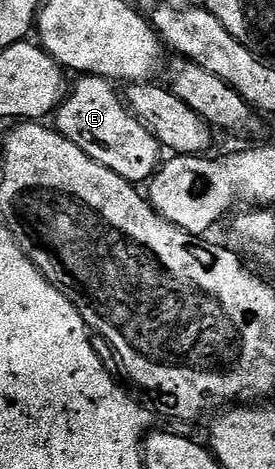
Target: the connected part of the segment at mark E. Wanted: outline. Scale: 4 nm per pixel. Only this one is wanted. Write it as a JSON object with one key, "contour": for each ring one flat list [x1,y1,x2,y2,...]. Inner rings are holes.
{"contour":[[81,75,76,80,77,82,74,85,72,82,65,100,55,110,55,118,57,117,55,128,57,132,62,133,71,143,75,143,75,147,79,147,79,151,87,154,92,161,115,171,115,175,134,183,148,182,163,161,163,156,161,157,163,147,157,142,155,135,129,110,122,94,113,90,116,89,114,82,104,77,92,75]]}

